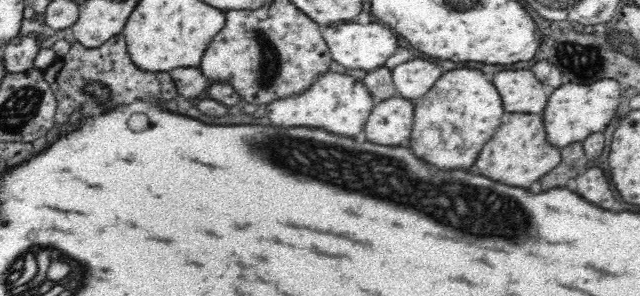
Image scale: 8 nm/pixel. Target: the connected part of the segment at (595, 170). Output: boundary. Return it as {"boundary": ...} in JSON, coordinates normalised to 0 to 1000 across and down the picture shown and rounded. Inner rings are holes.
{"boundary":[[[925,564],[913,591],[900,598],[900,618],[903,618],[900,639],[906,659],[913,659],[913,672],[919,672],[922,686],[931,686],[934,699],[956,706],[959,645],[953,639],[953,618],[938,564]]]}

